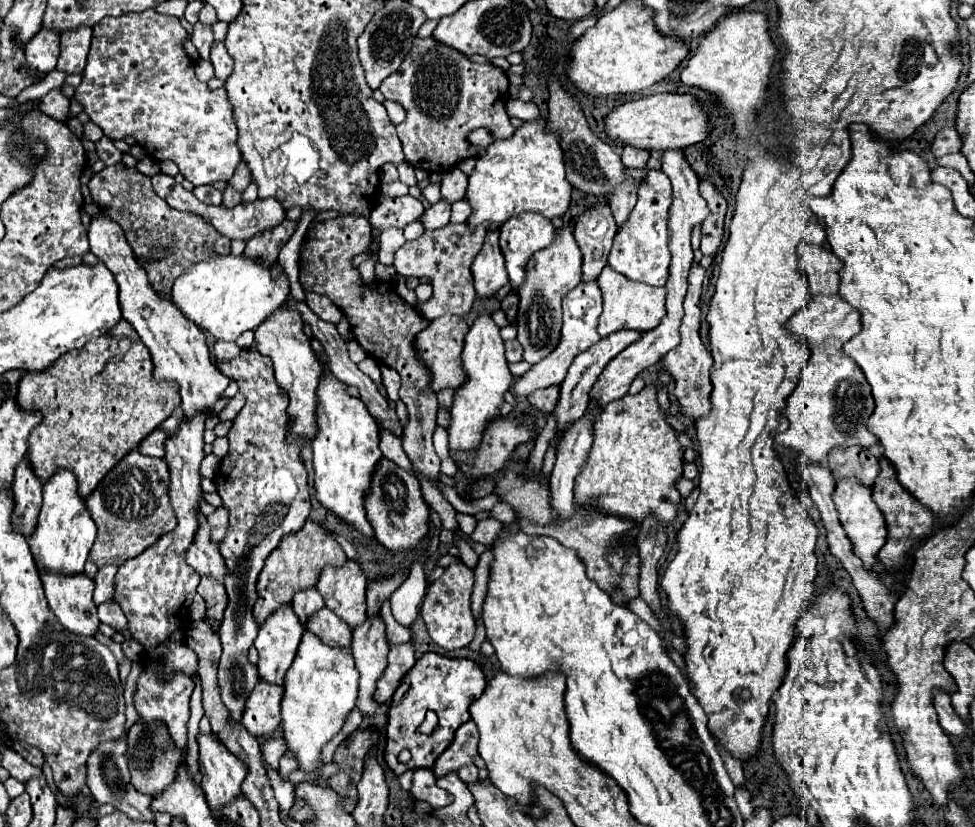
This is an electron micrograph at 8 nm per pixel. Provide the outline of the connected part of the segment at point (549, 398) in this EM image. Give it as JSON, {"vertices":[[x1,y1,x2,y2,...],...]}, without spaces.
{"vertices":[[550,385,548,389,534,391,532,395,528,395,528,399,530,399,532,407,536,407,536,409,540,409,544,413,550,413,556,407,558,395,560,395,560,385]]}

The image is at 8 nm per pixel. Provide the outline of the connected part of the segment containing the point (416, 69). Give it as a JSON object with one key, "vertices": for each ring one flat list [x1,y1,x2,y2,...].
{"vertices":[[432,35,424,39,422,37,414,39,414,45,408,57,404,59,404,63,396,73,384,79,384,83,380,85,380,91,386,101,396,101,404,107,406,119,396,127,398,139,404,147,406,161,426,171,444,173,468,157,482,157,484,151,474,151,474,147,466,141,468,133,478,127,490,129,494,133,494,139,504,139,504,137,510,137,510,133,514,133,514,127,510,125,506,105,504,105,504,101,508,101,506,71,502,71,492,63,474,63,464,53,458,53,456,49,444,45]]}

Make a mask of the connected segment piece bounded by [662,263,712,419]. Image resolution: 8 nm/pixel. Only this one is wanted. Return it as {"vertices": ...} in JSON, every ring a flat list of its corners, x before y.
{"vertices":[[692,263,690,275,688,275,688,293,684,299,686,315,682,317,682,325,680,325,680,343,672,351,668,351,662,359,662,365,668,369,668,373,676,381,674,397,676,397,680,409,692,419,708,413,708,409,710,409,708,397,710,397,710,389,712,389,712,383,710,383,712,357,710,357,710,353,708,353,708,349,702,343,700,333,698,333,698,329,700,329,700,289,702,289,704,273,706,273,706,269,700,263]]}

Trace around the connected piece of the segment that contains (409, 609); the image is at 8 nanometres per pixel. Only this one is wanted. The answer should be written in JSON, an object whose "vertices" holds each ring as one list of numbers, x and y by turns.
{"vertices":[[416,561,412,565,408,579,390,595,392,615,400,625,410,627,416,621,418,607,426,595,426,587,428,587,428,583,424,577,423,562]]}

